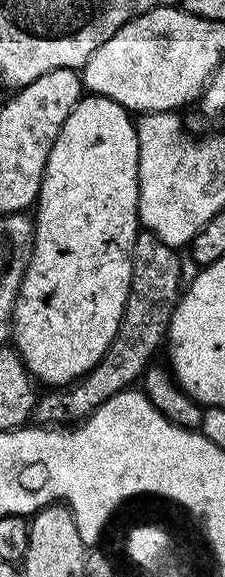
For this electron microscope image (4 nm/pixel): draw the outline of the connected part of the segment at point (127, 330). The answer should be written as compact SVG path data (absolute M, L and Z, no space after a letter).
M147 232L137 234L132 253L130 292L122 316L122 324L102 360L70 386L41 393L32 410L32 418L40 424L75 424L89 418L110 396L129 389L132 382L148 369L156 349L161 349L168 333L168 325L182 293L182 258L171 246L162 244L158 236Z

